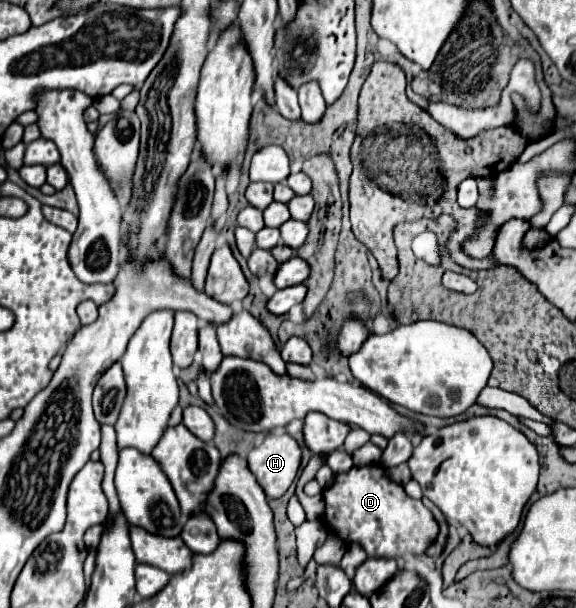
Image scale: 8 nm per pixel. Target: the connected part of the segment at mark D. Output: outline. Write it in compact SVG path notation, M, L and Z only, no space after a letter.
M380 464L372 466L354 466L344 474L334 478L334 484L324 490L324 522L336 532L344 542L358 542L364 546L370 558L396 558L400 554L422 554L438 534L438 524L432 512L422 504L422 500L414 500L406 496L404 488L390 478L386 478L384 468Z

